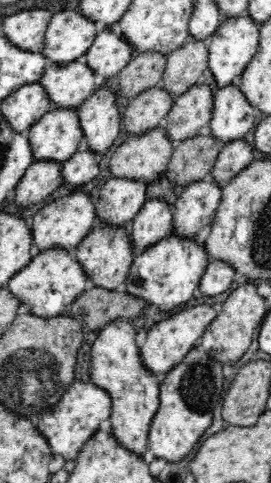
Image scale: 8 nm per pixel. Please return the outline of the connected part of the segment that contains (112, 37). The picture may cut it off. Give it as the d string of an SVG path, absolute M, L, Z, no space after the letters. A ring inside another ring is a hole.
M113 27L97 33L83 61L95 76L109 80L120 74L133 58L132 43L120 37Z

